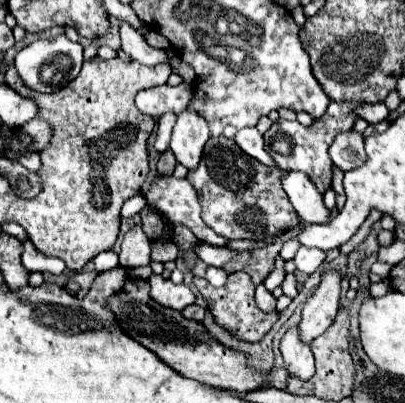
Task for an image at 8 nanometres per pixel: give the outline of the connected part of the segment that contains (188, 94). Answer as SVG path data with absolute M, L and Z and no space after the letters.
M178 84L178 86L156 86L156 88L146 88L136 94L136 106L142 114L148 114L152 118L160 118L166 112L180 114L184 108L188 108L192 100L192 88L188 84Z

